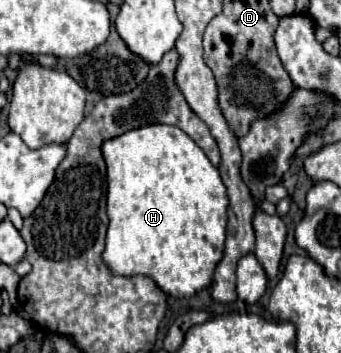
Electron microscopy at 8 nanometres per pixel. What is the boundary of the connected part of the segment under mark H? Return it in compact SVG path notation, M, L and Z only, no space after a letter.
M147 124L147 126L141 126L141 128L129 130L121 136L105 140L101 148L103 148L103 158L107 162L107 182L109 182L109 190L107 190L109 228L107 228L107 246L105 246L105 252L103 252L103 260L109 266L109 270L113 274L119 274L119 276L135 276L135 274L151 276L163 288L163 292L167 292L171 296L191 296L191 294L199 292L201 288L209 286L213 270L215 270L217 262L221 260L223 248L225 248L225 226L227 226L229 198L227 198L227 190L221 182L219 170L209 162L205 152L181 128L169 126L169 124Z

